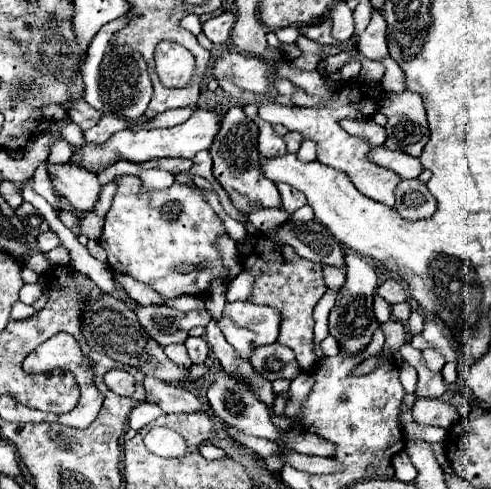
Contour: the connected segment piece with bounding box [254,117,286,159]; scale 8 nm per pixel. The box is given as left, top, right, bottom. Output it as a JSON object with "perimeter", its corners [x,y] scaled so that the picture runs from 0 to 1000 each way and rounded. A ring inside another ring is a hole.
{"perimeter":[[[521,239],[517,247],[521,247],[525,264],[530,264],[530,276],[525,276],[525,309],[530,309],[530,317],[542,321],[542,325],[574,321],[582,313],[582,297],[578,297],[574,280],[558,276],[554,260],[538,243]]]}

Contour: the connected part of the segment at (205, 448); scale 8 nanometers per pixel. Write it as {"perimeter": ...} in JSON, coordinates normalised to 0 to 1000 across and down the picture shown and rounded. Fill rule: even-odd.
{"perimeter":[[[411,906],[407,910],[407,926],[420,939],[456,939],[460,935],[460,926],[452,918],[444,918],[440,910],[432,910],[432,906]]]}

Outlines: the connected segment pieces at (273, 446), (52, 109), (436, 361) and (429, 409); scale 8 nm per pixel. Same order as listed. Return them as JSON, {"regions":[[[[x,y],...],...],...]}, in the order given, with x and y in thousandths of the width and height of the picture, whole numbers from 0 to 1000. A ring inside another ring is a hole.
{"regions":[[[[456,869],[456,873],[460,873],[460,881],[464,881],[481,902],[489,902],[489,906],[497,906],[505,918],[521,922],[534,939],[570,926],[566,906],[558,906],[558,902],[538,902],[538,898],[530,898],[530,894],[505,894],[505,890],[489,885],[485,877],[473,877],[473,873],[464,873],[464,869]]],[[[98,211],[98,215],[86,215],[81,219],[86,223],[86,239],[90,243],[114,243],[114,239],[126,239],[134,227],[130,227],[130,219],[126,215],[114,215],[114,211]]],[[[868,714],[864,722],[859,722],[859,730],[864,730],[864,746],[876,755],[876,759],[884,759],[884,763],[896,763],[900,759],[900,751],[904,751],[904,730],[896,726],[896,722],[888,722],[884,714]]],[[[847,816],[839,845],[851,869],[884,869],[904,877],[916,877],[933,853],[929,836],[896,816]]]]}

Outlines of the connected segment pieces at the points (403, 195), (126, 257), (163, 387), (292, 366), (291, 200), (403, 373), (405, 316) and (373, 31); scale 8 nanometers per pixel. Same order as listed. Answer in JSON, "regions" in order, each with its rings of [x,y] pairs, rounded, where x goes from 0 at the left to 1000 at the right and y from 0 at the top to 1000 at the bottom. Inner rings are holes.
{"regions":[[[[827,366],[827,370],[815,370],[807,382],[802,427],[827,452],[855,452],[884,440],[888,407],[872,391],[868,374],[851,366]]],[[[244,358],[232,366],[236,370],[236,399],[228,407],[228,423],[216,436],[212,448],[212,472],[204,485],[204,501],[220,517],[220,542],[224,550],[240,558],[261,558],[273,571],[297,579],[310,587],[318,599],[330,607],[363,607],[363,603],[399,603],[411,607],[420,603],[428,575],[444,562],[456,558],[452,550],[452,530],[448,517],[436,501],[440,485],[456,476],[456,460],[448,444],[436,436],[436,427],[415,411],[415,403],[403,391],[391,391],[383,378],[354,374],[342,387],[330,391],[285,391],[285,370],[273,358]],[[363,538],[395,538],[403,550],[391,558],[358,558],[354,546]]],[[[297,771],[293,796],[297,796],[297,816],[305,824],[326,828],[326,836],[334,845],[415,840],[407,812],[381,793],[346,787],[346,783],[334,783],[334,779],[314,775],[314,771]]],[[[570,701],[525,710],[513,722],[509,738],[513,738],[513,751],[521,755],[521,763],[530,763],[546,779],[603,775],[615,759],[611,746],[603,742],[603,730],[599,730],[595,714],[587,714]]],[[[566,374],[566,391],[570,391],[570,403],[574,403],[574,423],[587,436],[599,436],[615,419],[623,419],[623,403],[599,382],[591,382],[582,374]]],[[[823,738],[819,751],[815,751],[815,779],[819,779],[819,787],[823,787],[823,796],[827,796],[831,804],[843,804],[851,767],[847,767],[847,755],[843,755],[835,742],[827,742],[827,738]]],[[[819,616],[819,620],[798,624],[798,644],[802,644],[802,652],[815,656],[815,661],[827,661],[827,656],[835,652],[835,640],[839,640],[839,632],[835,632],[831,616]]],[[[766,18],[758,22],[758,39],[754,39],[749,55],[733,72],[729,104],[733,104],[733,112],[741,112],[749,121],[766,121],[766,125],[778,125],[790,112],[782,35]]]]}

